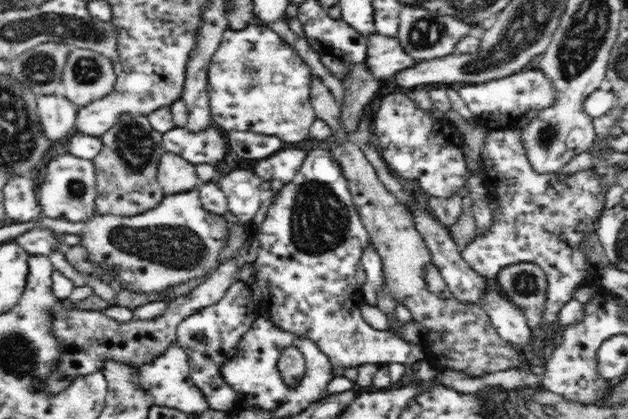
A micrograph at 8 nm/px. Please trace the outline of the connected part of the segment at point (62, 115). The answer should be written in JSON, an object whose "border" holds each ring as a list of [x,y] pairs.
{"border":[[[63,93],[38,95],[36,103],[36,112],[39,114],[42,134],[46,140],[55,142],[55,140],[69,138],[73,134],[71,129],[75,124],[77,108]]]}

